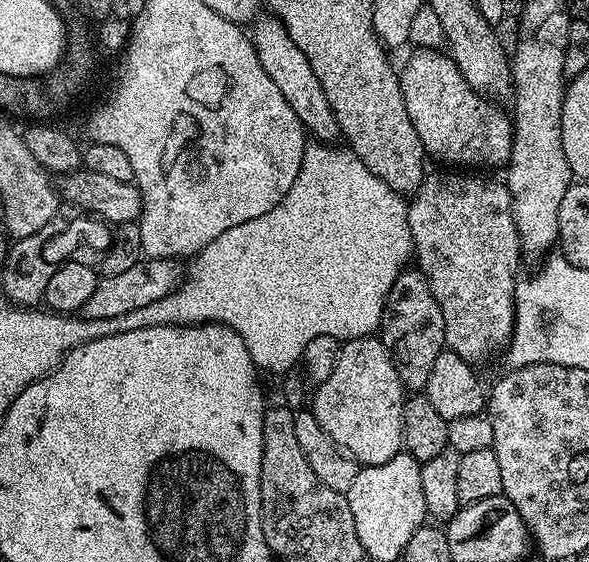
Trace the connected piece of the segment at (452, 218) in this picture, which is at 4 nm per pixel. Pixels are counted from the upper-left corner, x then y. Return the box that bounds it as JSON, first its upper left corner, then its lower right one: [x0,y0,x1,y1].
[406,171,520,363]

